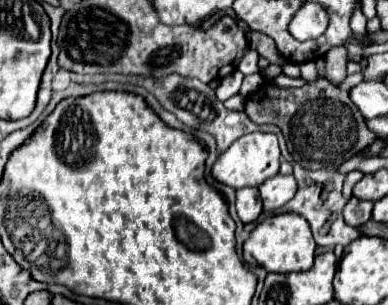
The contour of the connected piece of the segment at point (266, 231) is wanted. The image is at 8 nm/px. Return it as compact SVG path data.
M278 213L266 217L256 225L250 237L244 243L244 259L250 265L260 265L268 273L292 273L292 271L308 271L314 263L316 243L312 239L312 231L308 221L296 213Z

